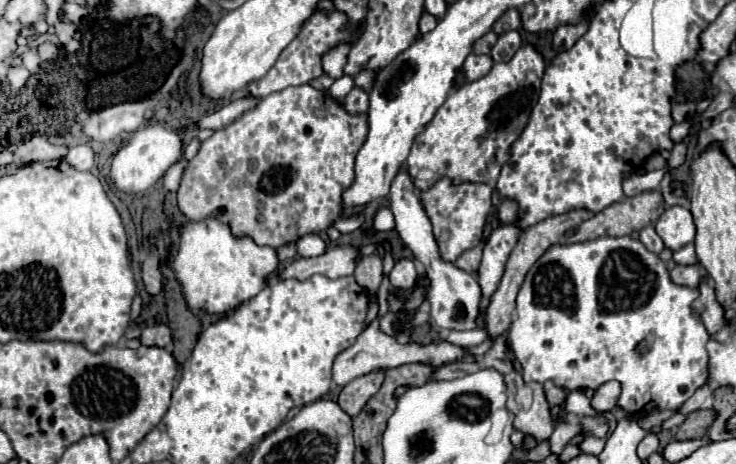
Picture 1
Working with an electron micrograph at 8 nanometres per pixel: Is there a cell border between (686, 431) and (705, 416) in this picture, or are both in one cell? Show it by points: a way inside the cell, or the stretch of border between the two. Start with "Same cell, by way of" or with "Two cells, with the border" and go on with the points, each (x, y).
Same cell, by way of (695, 423)

